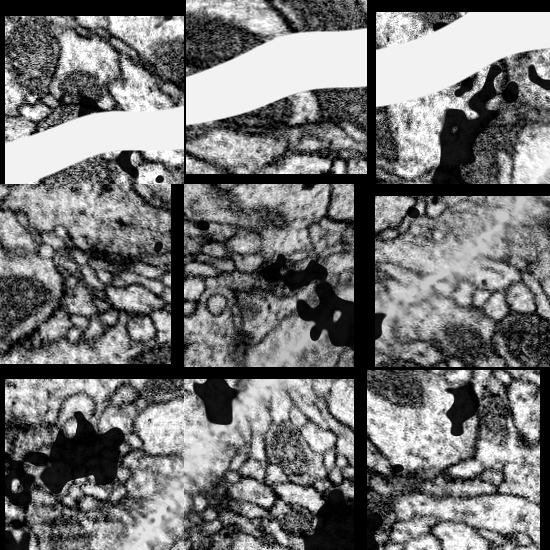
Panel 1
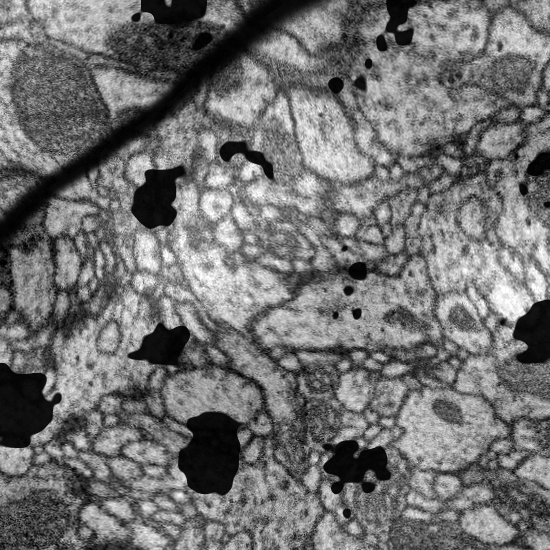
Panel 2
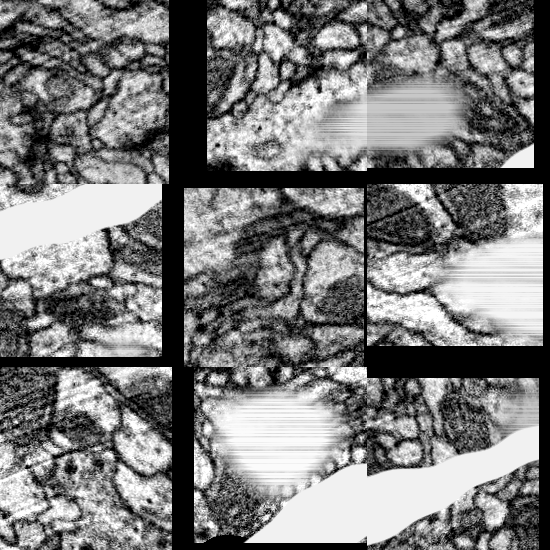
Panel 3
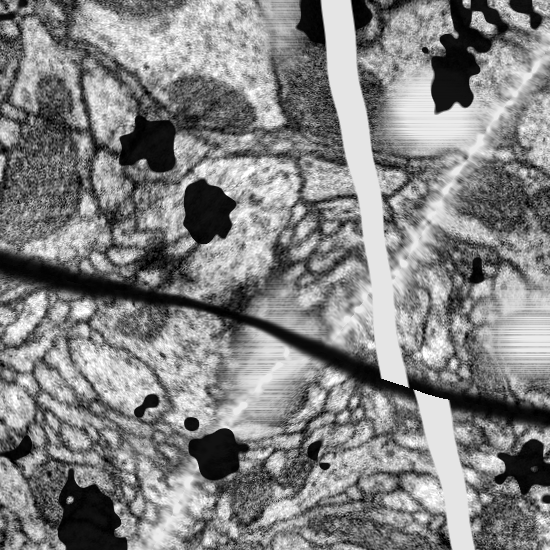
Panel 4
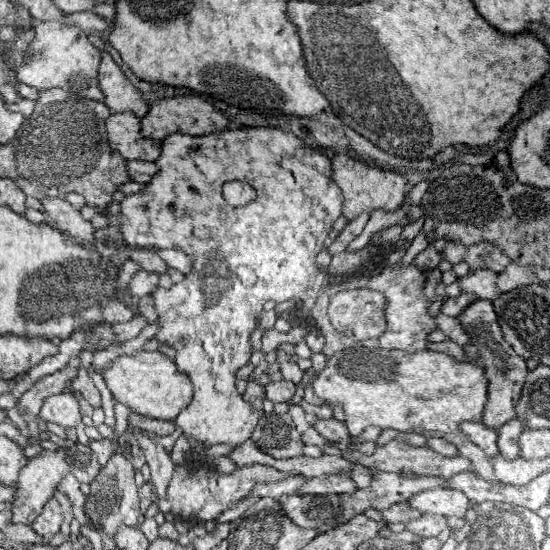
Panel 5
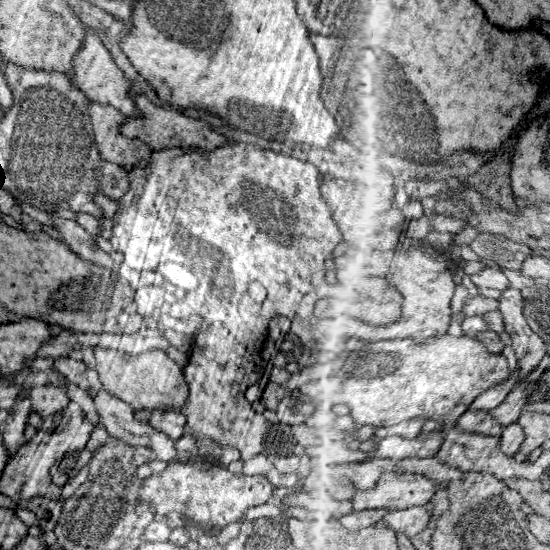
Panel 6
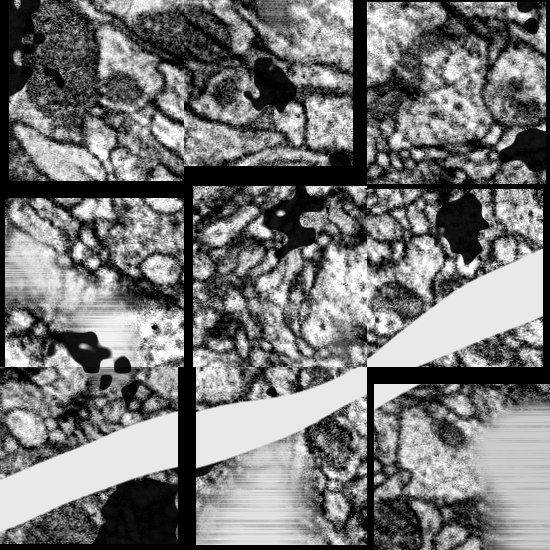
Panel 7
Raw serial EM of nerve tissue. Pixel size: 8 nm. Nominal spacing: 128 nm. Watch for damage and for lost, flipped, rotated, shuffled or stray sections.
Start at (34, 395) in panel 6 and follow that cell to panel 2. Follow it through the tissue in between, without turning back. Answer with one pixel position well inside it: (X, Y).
(10, 454)

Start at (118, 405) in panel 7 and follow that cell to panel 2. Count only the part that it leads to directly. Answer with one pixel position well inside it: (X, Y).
(112, 438)

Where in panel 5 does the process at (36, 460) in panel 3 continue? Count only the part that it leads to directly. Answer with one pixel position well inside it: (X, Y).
(25, 107)

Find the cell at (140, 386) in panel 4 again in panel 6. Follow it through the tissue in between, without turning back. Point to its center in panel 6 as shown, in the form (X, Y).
(153, 381)

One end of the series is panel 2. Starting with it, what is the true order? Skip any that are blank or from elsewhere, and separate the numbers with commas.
2, 7, 3, 1, 4, 5, 6

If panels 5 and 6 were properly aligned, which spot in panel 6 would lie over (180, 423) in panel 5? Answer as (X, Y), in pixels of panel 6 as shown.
(192, 426)

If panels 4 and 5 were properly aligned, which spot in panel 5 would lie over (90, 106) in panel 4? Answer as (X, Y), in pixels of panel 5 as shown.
(115, 91)

